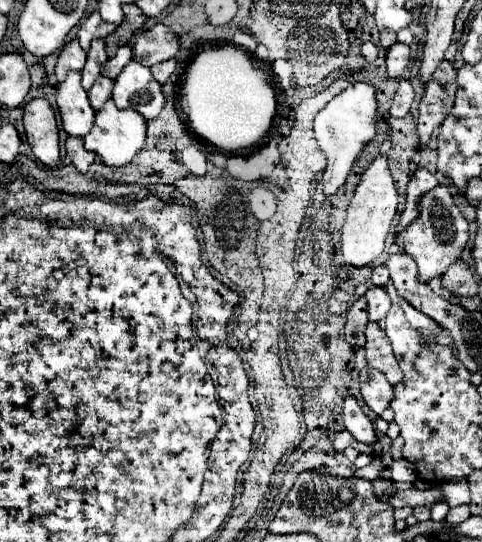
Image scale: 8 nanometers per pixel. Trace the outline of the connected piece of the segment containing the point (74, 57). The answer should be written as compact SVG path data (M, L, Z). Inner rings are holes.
M73 39L71 43L67 43L59 55L59 61L55 65L55 75L59 81L63 81L67 77L69 71L81 71L85 67L85 51L79 47L79 41Z

